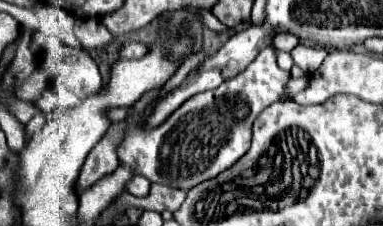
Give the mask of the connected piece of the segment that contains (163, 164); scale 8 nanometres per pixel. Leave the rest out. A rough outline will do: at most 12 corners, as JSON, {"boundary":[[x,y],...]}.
{"boundary":[[267,45],[243,73],[131,131],[119,161],[183,191],[247,153],[287,75]]}

